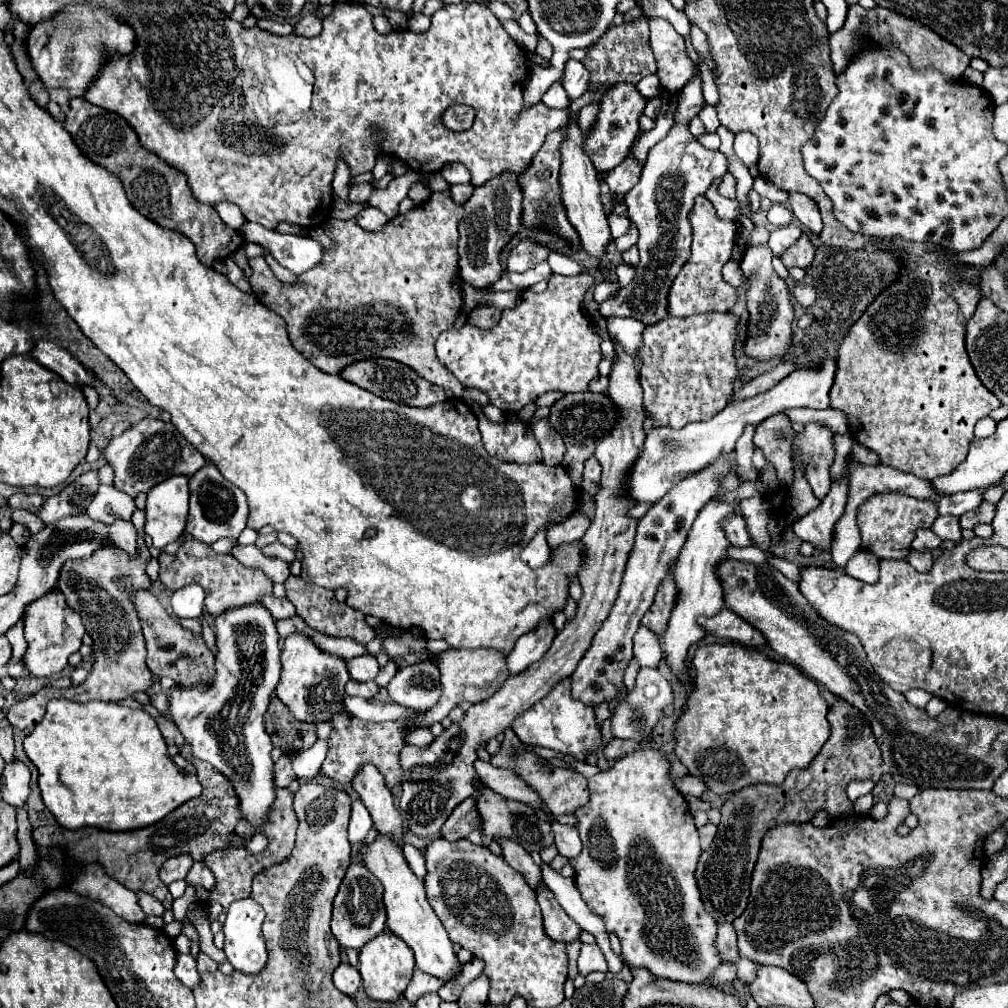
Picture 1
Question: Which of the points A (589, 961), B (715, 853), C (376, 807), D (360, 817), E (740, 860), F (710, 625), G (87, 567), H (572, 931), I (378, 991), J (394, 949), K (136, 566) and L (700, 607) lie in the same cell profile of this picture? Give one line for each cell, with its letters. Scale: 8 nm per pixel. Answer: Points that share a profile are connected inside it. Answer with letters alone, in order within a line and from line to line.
A
B E
C
D
F
G K
H
I J
L

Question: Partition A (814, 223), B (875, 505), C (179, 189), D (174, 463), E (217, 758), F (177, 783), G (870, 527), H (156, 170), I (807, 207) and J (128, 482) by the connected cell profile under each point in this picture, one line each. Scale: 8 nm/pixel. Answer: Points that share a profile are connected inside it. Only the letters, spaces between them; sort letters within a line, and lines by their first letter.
A I
B G
C H
D J
E
F

